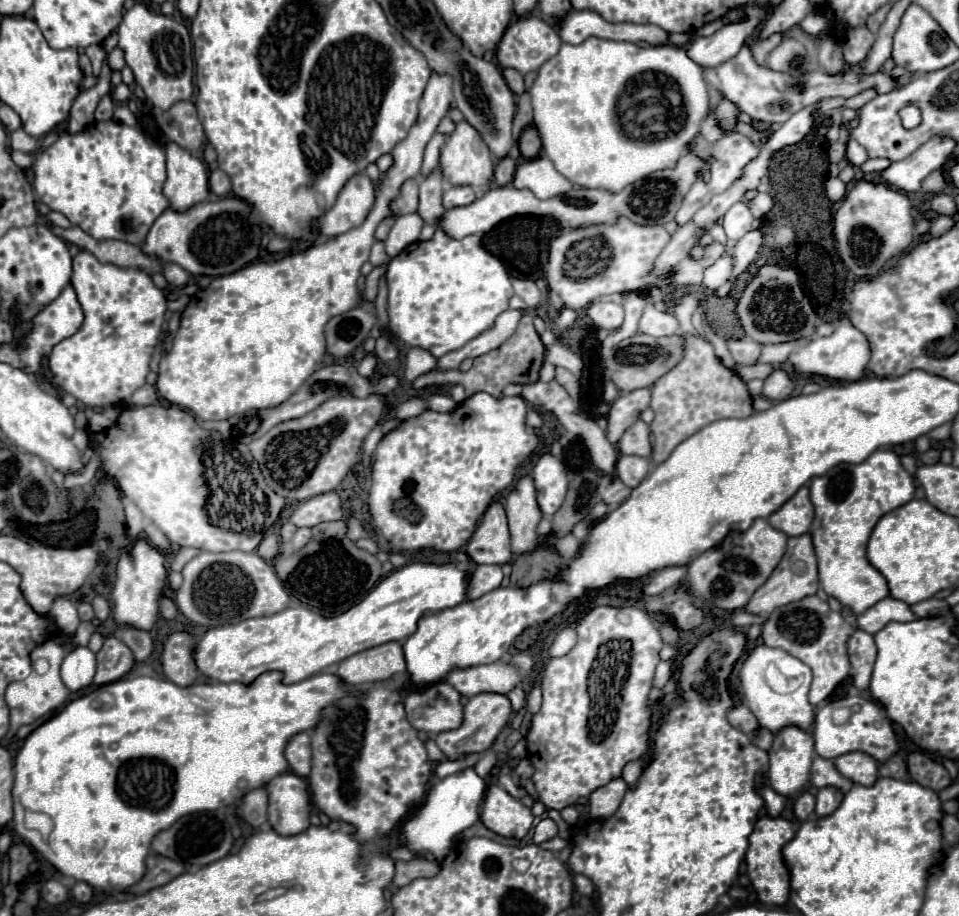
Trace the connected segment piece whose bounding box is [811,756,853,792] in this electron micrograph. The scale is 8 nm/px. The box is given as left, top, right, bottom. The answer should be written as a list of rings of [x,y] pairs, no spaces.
[[[819,756],[813,760],[811,782],[813,782],[817,788],[833,786],[833,788],[837,788],[837,790],[841,790],[841,792],[849,792],[851,786],[853,786],[851,780],[843,778],[843,776],[837,772],[837,768],[833,766],[831,760],[827,760],[827,758],[819,758]]]

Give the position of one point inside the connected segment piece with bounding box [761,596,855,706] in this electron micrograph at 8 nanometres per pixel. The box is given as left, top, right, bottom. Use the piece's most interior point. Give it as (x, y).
(809, 630)

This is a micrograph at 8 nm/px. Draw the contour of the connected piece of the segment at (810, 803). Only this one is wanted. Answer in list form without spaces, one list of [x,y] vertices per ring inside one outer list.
[[[803,792],[803,794],[795,800],[793,810],[795,810],[795,816],[797,816],[799,820],[805,820],[805,818],[807,818],[809,814],[813,814],[813,810],[815,810],[815,798],[813,798],[809,792]]]

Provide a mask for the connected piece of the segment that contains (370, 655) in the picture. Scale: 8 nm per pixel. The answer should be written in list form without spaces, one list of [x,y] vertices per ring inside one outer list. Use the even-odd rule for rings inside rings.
[[[387,642],[353,654],[345,658],[337,668],[337,676],[341,676],[341,680],[351,686],[369,686],[375,682],[385,682],[399,672],[405,672],[405,660],[401,656],[399,642]]]

